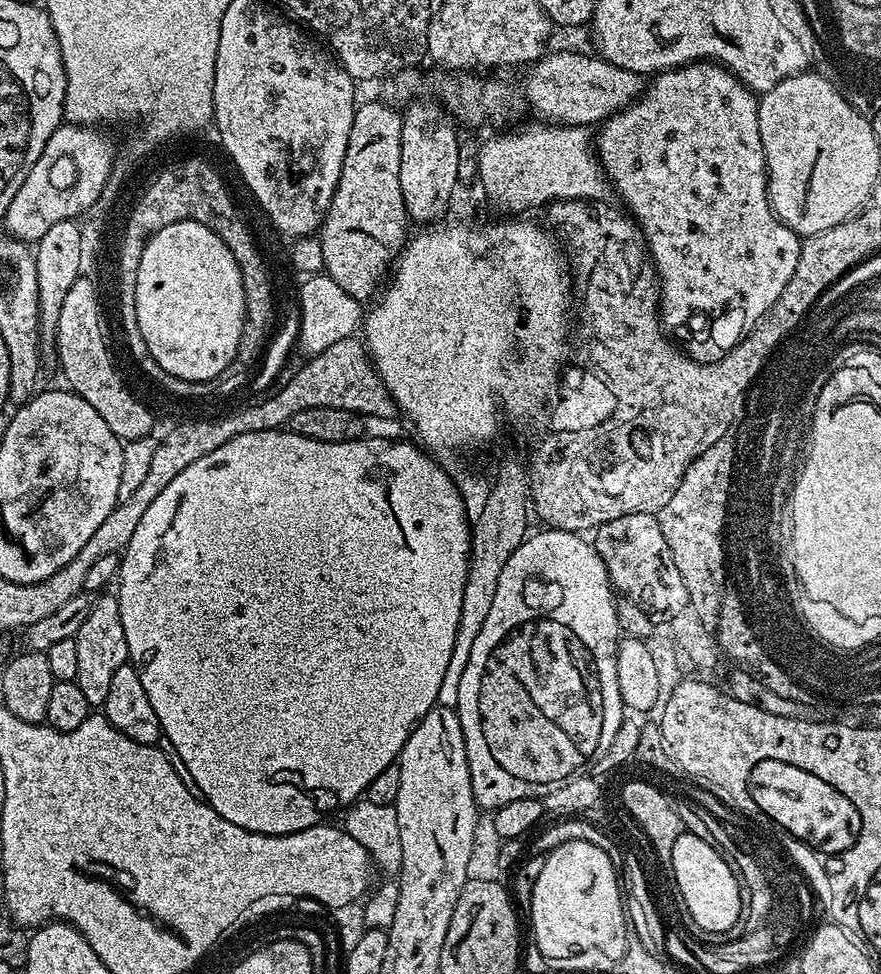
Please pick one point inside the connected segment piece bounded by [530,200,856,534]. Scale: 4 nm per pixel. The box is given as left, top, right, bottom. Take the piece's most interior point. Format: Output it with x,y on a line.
672,408

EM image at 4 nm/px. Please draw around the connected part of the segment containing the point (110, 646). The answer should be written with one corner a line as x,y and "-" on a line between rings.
100,594
95,597
92,609
84,616
80,629
74,632
78,646
78,674
74,683
82,690
83,697
90,706
102,706
106,694
110,694
110,681
118,666
129,663
126,646
126,630
122,630
120,601
115,595

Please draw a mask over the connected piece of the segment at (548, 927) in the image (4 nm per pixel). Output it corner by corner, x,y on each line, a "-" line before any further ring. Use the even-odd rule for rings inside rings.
568,840
544,856
542,874
538,874
538,882
534,882
532,904
536,908
536,936
540,936
540,948
544,948
548,956
568,956
568,952
576,952
576,948
608,944
608,940
619,945
623,936
630,932
626,904
622,894
620,898
620,884
616,881
616,868
607,850
588,840

